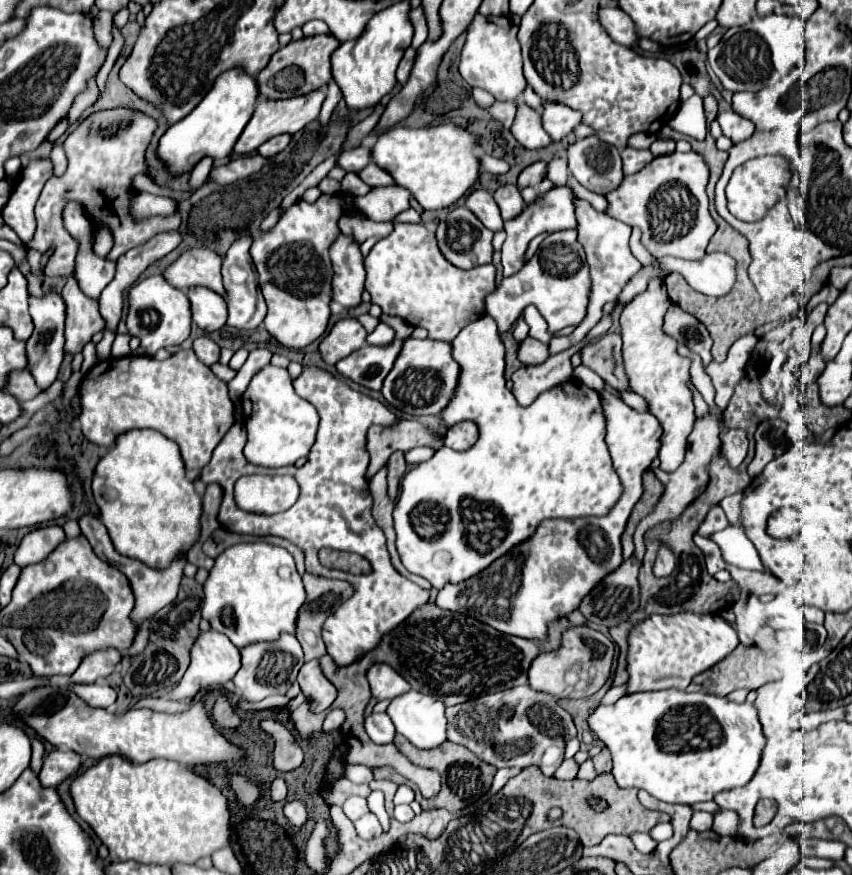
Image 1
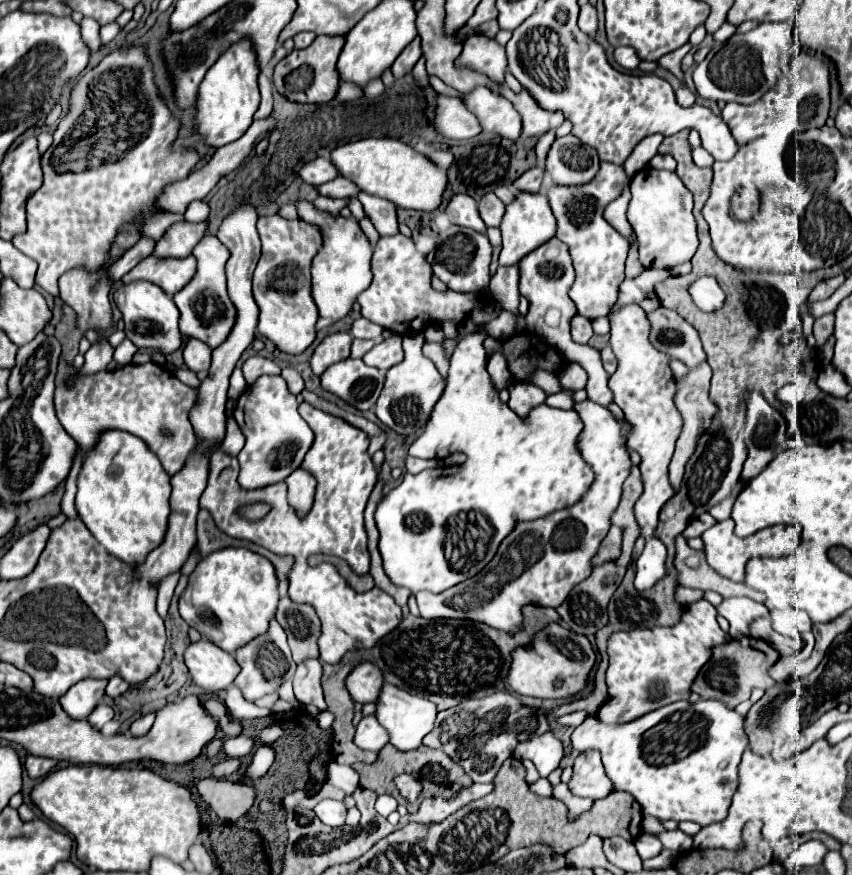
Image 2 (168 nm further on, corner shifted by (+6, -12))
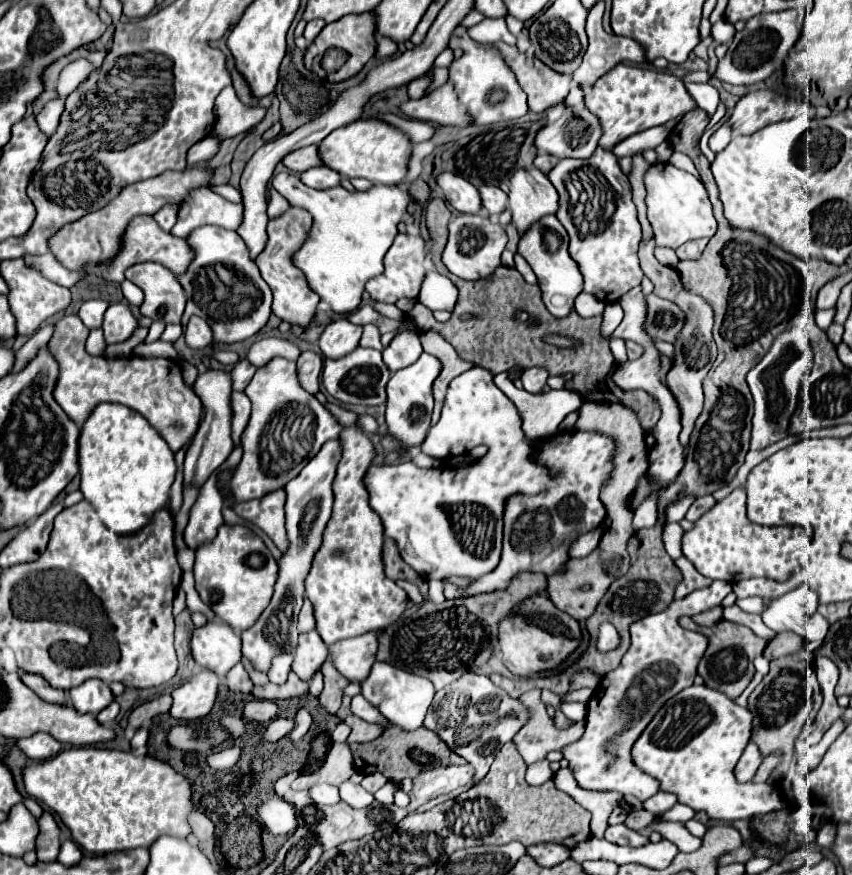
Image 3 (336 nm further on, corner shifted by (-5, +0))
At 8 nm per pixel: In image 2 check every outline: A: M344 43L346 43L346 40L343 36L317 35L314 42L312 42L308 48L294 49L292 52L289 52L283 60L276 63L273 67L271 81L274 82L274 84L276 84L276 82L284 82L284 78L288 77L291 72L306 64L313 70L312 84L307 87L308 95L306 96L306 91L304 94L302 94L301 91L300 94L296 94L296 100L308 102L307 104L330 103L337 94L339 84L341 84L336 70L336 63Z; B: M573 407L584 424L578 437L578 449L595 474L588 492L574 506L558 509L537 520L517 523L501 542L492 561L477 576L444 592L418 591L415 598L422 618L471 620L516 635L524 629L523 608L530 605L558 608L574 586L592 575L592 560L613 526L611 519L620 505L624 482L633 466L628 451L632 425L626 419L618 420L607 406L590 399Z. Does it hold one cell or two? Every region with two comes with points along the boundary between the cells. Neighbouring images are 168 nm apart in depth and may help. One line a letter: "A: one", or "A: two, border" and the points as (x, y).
A: one
B: one

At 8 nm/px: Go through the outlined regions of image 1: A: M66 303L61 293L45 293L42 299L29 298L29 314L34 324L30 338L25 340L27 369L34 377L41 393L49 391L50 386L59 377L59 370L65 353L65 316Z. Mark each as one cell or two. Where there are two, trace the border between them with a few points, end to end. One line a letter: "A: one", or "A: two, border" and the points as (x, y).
A: one

